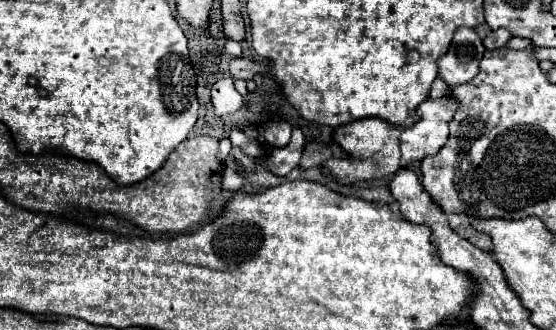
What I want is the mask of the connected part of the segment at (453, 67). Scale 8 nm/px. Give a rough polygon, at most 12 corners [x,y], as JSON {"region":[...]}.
{"region":[[458,28],[438,60],[452,88],[478,74],[484,44],[472,28]]}

